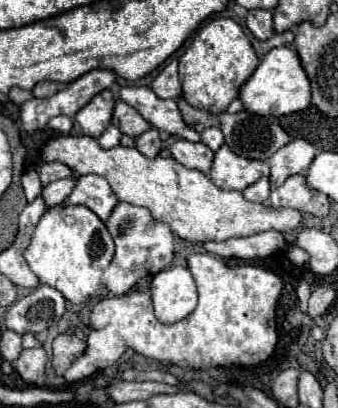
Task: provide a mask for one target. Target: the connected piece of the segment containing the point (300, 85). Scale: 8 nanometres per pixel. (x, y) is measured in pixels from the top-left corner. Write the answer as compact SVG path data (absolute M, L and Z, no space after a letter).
M275 47L271 49L249 77L249 81L241 87L239 93L245 109L255 115L289 115L303 111L311 105L311 81L301 67L301 59L293 47Z

